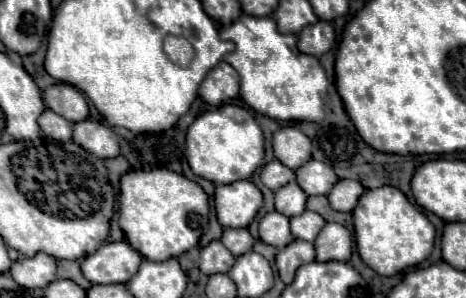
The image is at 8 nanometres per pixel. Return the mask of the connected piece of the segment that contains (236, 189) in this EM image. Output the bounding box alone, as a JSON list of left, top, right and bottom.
[215,180,263,228]

